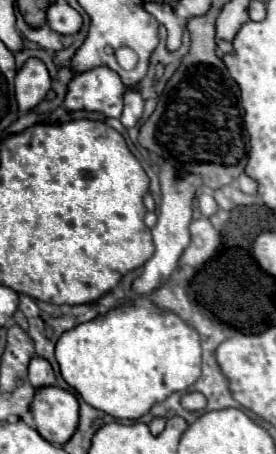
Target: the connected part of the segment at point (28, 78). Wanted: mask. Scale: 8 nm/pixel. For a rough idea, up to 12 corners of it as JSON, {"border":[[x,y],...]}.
{"border":[[30,57],[16,73],[20,111],[36,107],[52,87],[48,67]]}

